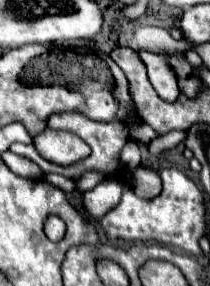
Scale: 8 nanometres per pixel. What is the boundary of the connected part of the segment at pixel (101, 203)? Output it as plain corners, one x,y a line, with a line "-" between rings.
124,173
122,178
103,180
99,186
95,186
93,190
83,194
83,208
91,218
99,220
101,216
105,216
111,208
115,208
119,204
119,200
121,200
121,180
125,180
125,184
129,184
131,176

